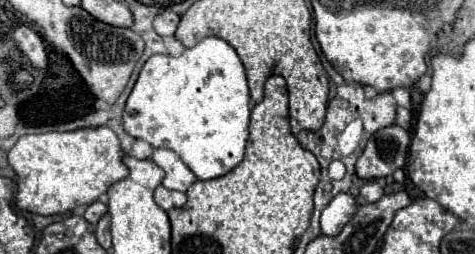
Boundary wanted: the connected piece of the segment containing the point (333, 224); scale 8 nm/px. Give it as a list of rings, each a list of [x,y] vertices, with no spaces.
[[[338,193],[322,211],[320,217],[320,225],[322,225],[322,233],[324,235],[338,235],[340,229],[354,217],[358,209],[356,197],[350,193]]]

